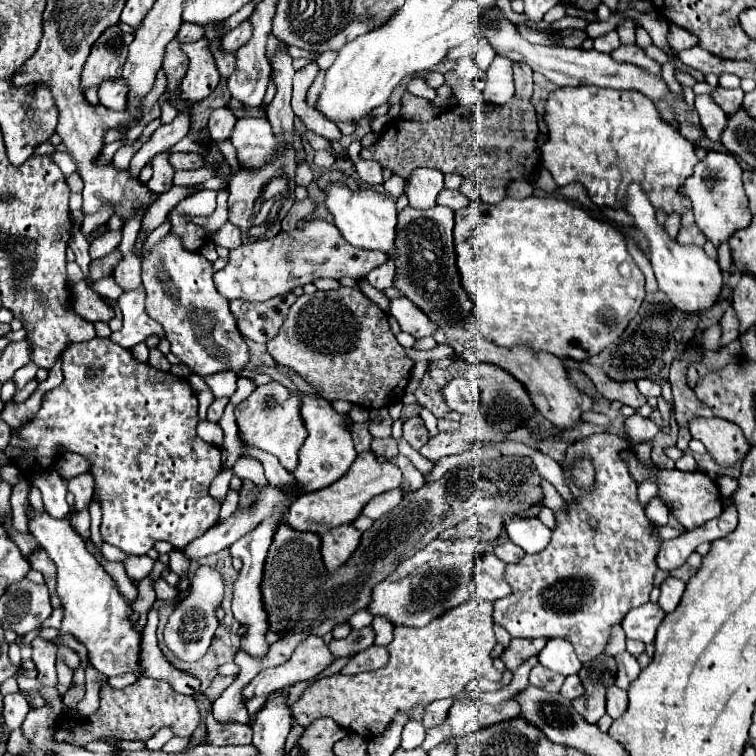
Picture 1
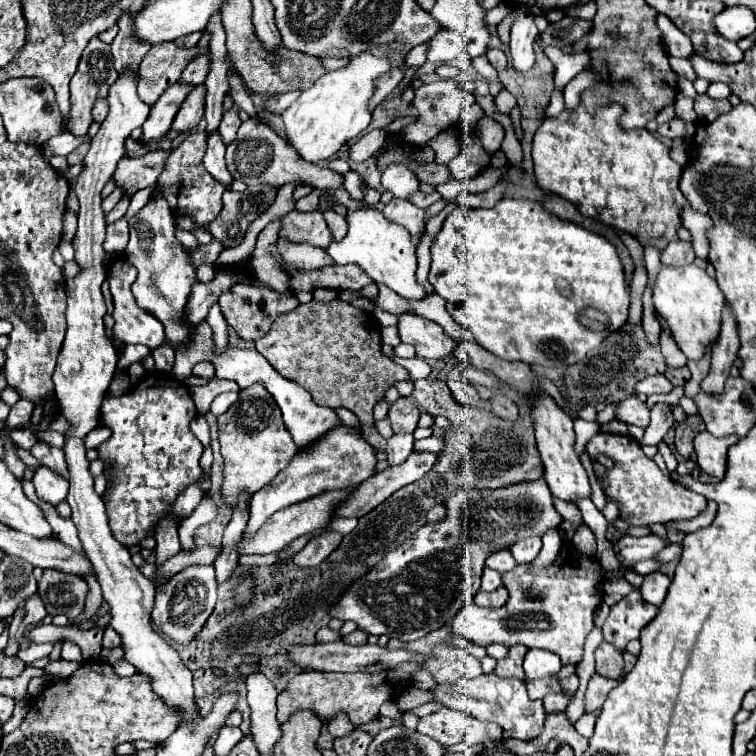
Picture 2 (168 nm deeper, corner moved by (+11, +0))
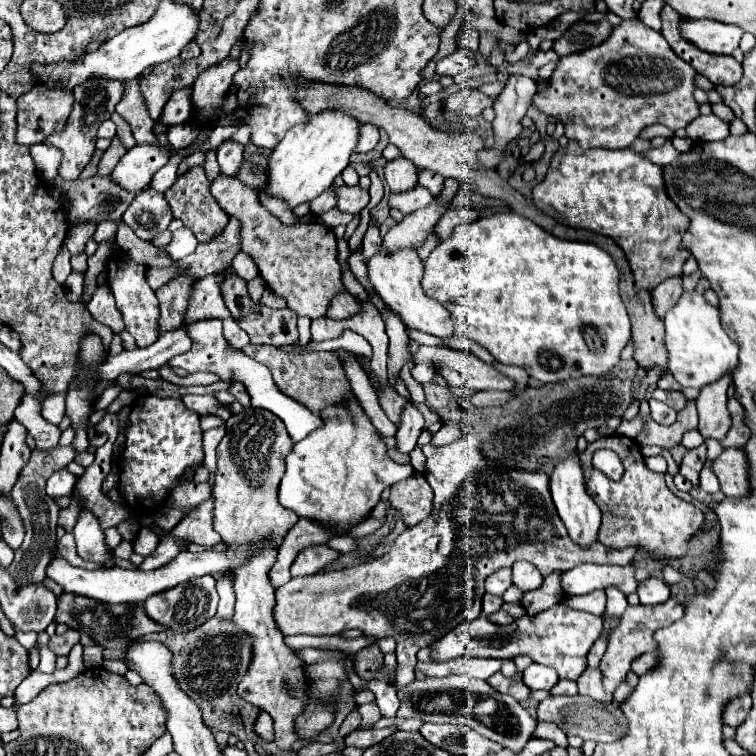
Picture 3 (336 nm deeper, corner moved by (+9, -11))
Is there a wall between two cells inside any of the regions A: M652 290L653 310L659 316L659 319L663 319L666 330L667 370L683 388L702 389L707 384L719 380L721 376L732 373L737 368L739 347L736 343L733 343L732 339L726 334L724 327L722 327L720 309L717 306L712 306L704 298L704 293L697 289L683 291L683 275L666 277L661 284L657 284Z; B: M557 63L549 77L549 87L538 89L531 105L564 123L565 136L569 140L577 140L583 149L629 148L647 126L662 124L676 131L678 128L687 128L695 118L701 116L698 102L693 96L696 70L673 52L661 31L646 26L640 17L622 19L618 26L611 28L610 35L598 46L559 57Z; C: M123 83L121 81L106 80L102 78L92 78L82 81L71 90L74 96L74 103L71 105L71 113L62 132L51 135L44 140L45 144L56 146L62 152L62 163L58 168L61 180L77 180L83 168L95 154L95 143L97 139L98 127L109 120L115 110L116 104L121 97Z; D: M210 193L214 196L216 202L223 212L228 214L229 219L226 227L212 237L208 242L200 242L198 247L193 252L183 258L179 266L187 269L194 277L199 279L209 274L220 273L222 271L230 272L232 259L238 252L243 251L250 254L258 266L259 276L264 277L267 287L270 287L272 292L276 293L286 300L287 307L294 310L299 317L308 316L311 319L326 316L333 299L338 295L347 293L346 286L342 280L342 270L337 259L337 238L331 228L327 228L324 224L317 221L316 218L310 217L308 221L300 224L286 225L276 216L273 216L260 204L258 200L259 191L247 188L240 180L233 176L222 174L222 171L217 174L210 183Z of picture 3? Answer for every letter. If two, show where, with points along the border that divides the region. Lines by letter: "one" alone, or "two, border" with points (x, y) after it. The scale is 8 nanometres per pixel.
A: two, border (683, 291), (665, 312), (663, 318)
B: one
C: one
D: two, border (229, 217), (233, 215), (240, 221), (241, 250)

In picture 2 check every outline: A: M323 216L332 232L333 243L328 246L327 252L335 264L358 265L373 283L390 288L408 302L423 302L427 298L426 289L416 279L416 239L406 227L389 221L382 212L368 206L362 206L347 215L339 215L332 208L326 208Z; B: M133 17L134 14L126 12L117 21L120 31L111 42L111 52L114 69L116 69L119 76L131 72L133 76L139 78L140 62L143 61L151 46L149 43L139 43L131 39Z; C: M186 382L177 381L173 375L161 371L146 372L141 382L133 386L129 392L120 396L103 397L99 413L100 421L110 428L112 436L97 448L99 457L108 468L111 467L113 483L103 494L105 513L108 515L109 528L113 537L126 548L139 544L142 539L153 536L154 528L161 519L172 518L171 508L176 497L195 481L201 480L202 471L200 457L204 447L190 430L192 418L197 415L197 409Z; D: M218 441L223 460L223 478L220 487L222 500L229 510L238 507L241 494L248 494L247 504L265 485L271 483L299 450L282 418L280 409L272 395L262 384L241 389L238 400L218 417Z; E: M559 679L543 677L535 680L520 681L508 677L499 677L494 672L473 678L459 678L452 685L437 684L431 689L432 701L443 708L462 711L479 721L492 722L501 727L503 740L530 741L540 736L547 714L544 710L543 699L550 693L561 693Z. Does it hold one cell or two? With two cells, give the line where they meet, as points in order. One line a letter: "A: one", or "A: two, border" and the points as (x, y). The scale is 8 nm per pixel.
A: two, border (347, 215), (345, 217), (347, 222), (346, 234), (339, 241), (333, 241)
B: one
C: one
D: one
E: two, border (525, 681), (526, 692), (533, 699), (542, 700)

